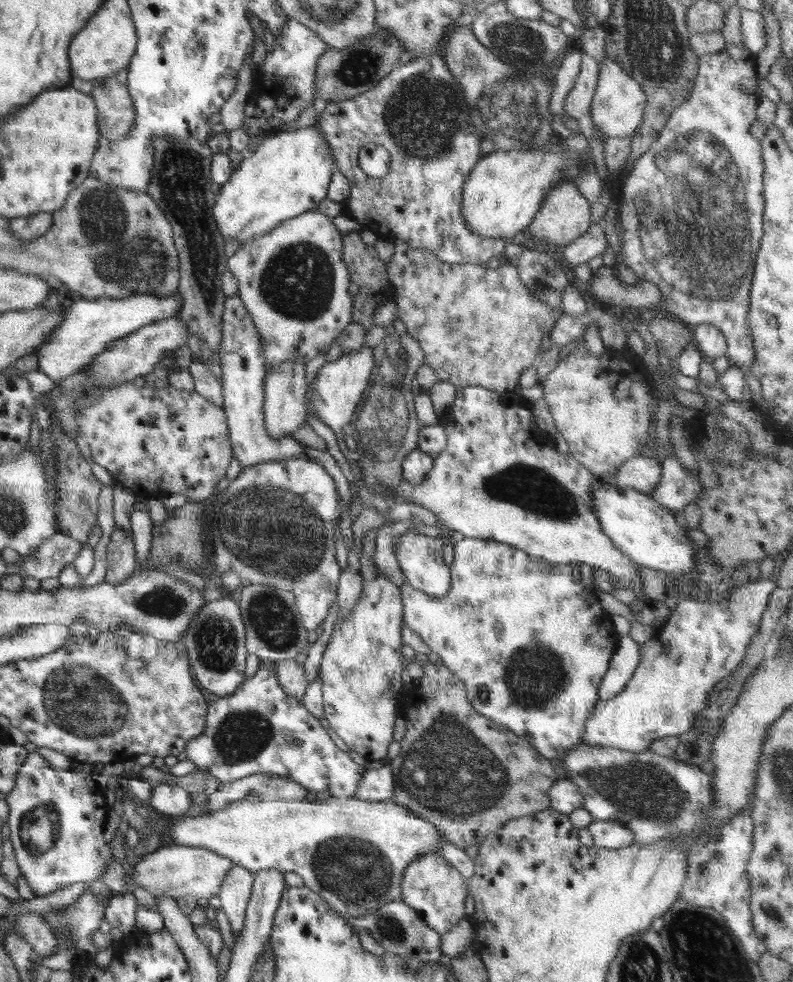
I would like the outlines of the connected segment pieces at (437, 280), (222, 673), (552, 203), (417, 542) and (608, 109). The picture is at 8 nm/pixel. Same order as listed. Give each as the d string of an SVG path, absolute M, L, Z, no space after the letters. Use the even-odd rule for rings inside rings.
M400 239L393 240L393 242L394 254L387 265L387 275L393 289L393 298L397 306L397 313L400 320L406 325L407 333L419 342L419 347L423 350L425 356L425 364L432 368L434 374L436 374L437 380L447 381L456 388L476 386L495 391L496 393L515 391L521 373L528 367L537 364L537 354L538 350L540 350L542 336L548 334L555 320L559 319L564 314L562 306L556 306L556 311L552 314L552 306L540 300L538 296L535 296L534 292L530 292L526 288L526 285L519 279L517 268L513 262L508 262L506 266L492 270L485 265L448 264L438 260L438 258L431 252L428 252L427 249L412 248L409 244L406 244Z
M227 594L219 600L204 603L191 620L181 640L181 644L188 651L189 664L195 680L206 694L226 697L245 681L244 669L248 654L245 648L245 626L235 595Z
M560 181L540 203L539 211L527 226L526 231L535 241L548 243L553 247L566 246L580 238L591 226L591 202L586 200L576 185L570 181Z
M414 533L398 535L394 541L394 554L405 576L405 582L425 592L428 596L443 597L450 590L451 572L442 557L444 542L445 540L440 537Z
M604 57L599 63L599 73L591 106L593 124L608 137L631 138L646 114L645 92L617 62Z

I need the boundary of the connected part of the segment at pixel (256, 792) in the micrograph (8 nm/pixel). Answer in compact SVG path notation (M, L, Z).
M270 772L251 774L246 778L220 783L217 790L208 796L208 813L226 808L229 803L246 798L265 801L302 800L309 792L301 784L286 776Z

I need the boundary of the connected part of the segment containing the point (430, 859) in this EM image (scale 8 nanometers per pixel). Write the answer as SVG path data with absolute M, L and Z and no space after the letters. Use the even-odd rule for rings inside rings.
M428 854L412 860L412 864L408 864L404 870L400 885L401 901L418 913L430 929L441 935L451 931L466 918L464 902L468 895L468 880L440 854Z

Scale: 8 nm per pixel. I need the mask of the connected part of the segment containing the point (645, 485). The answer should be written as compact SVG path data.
M633 456L624 462L614 475L613 484L620 488L630 487L649 495L659 483L662 458Z

